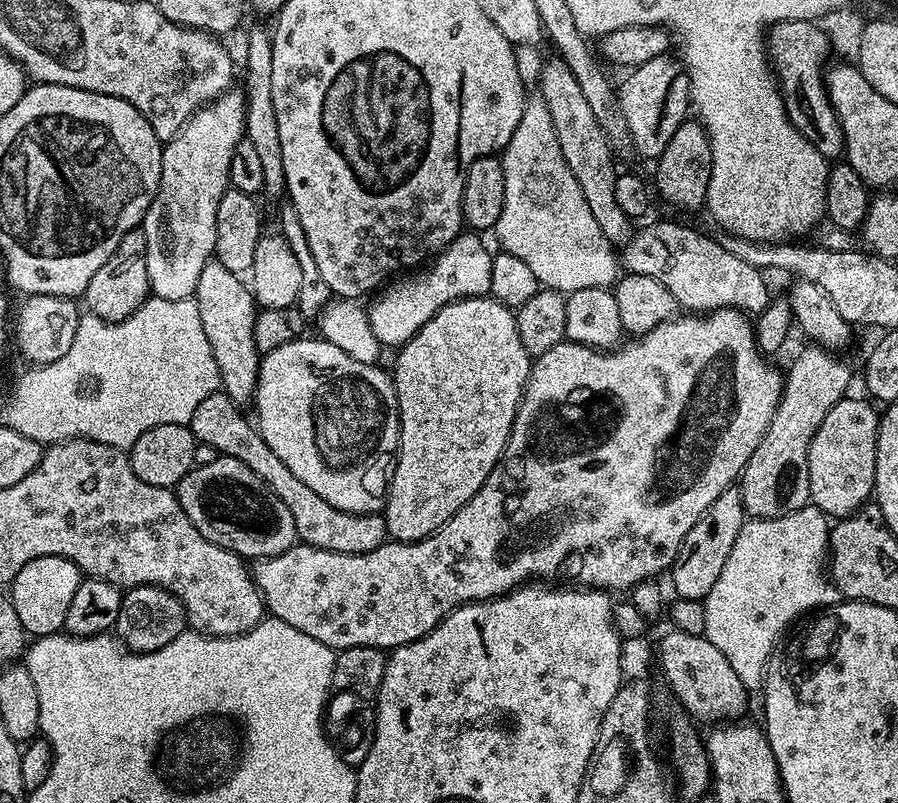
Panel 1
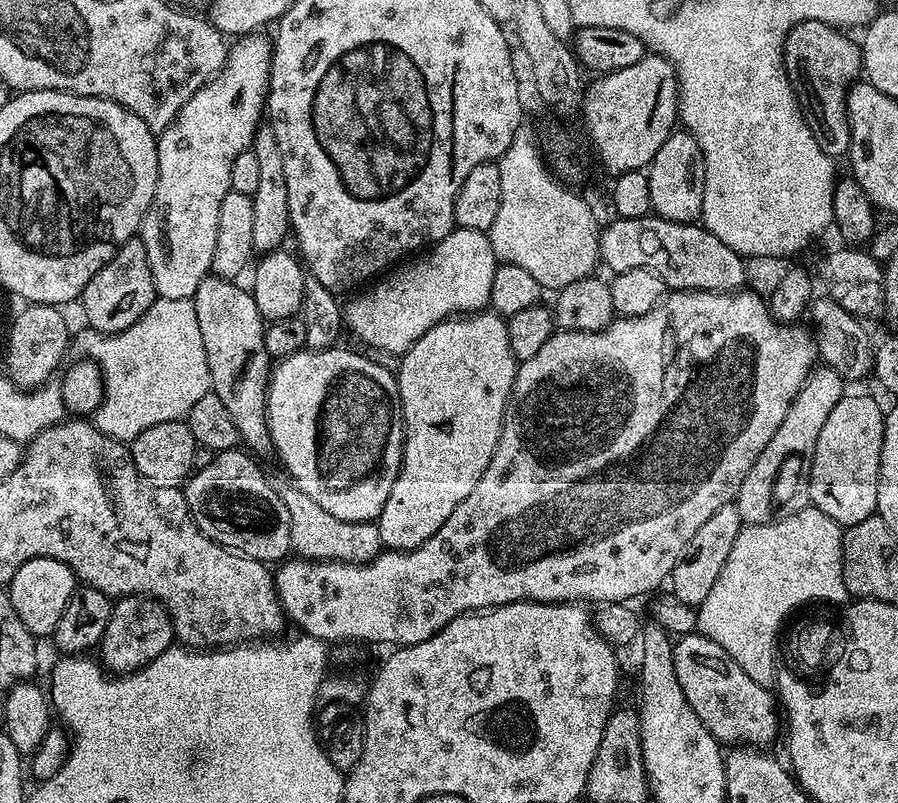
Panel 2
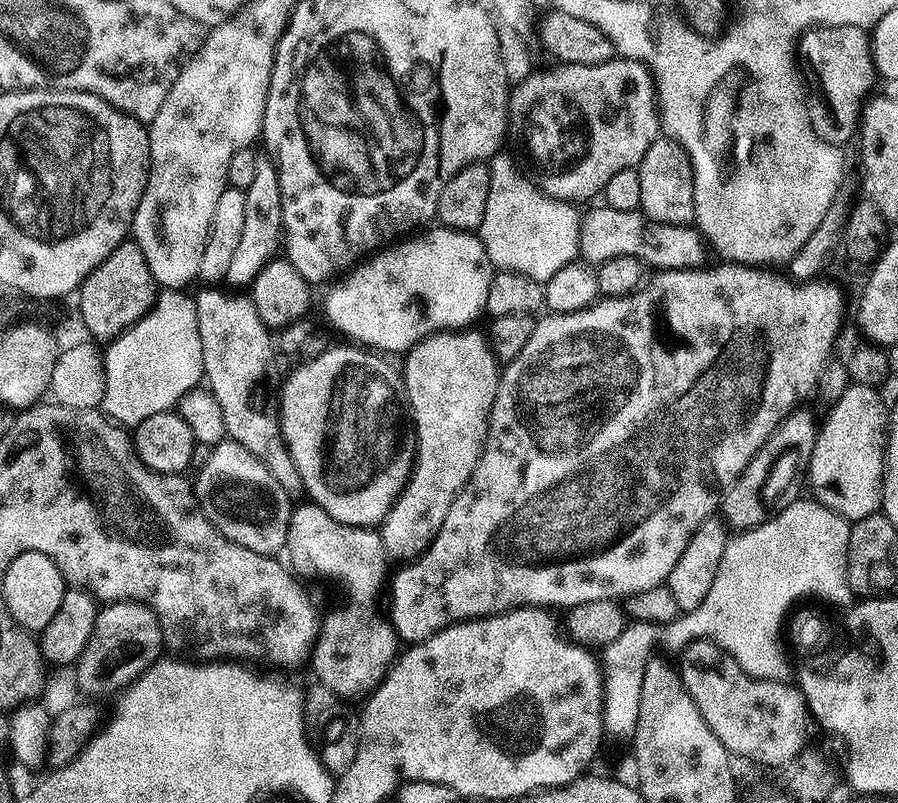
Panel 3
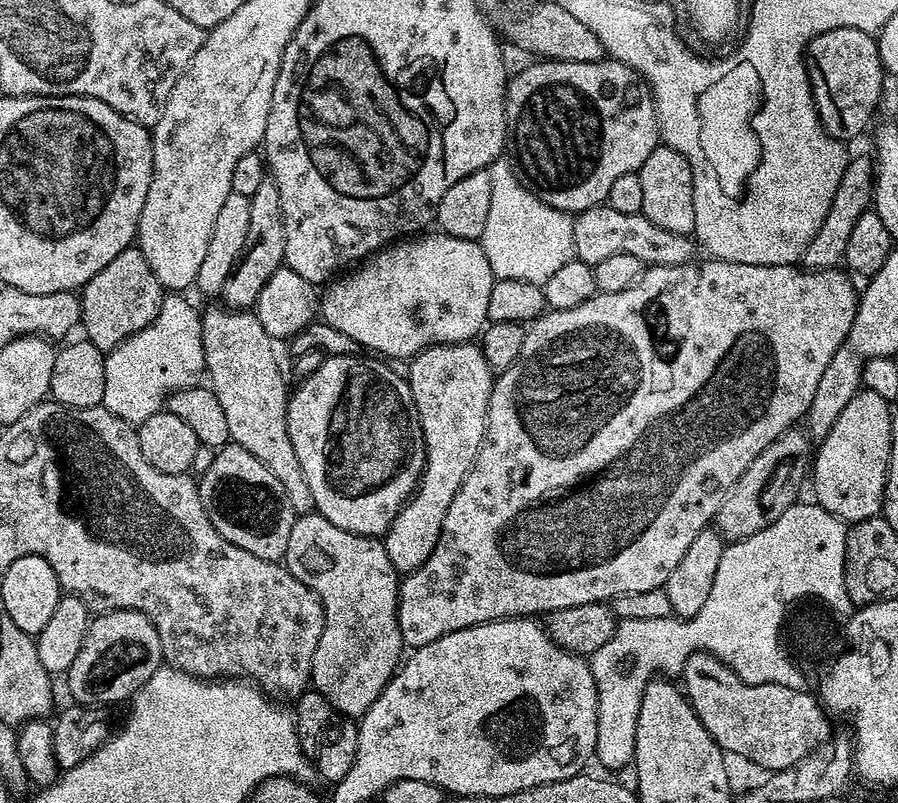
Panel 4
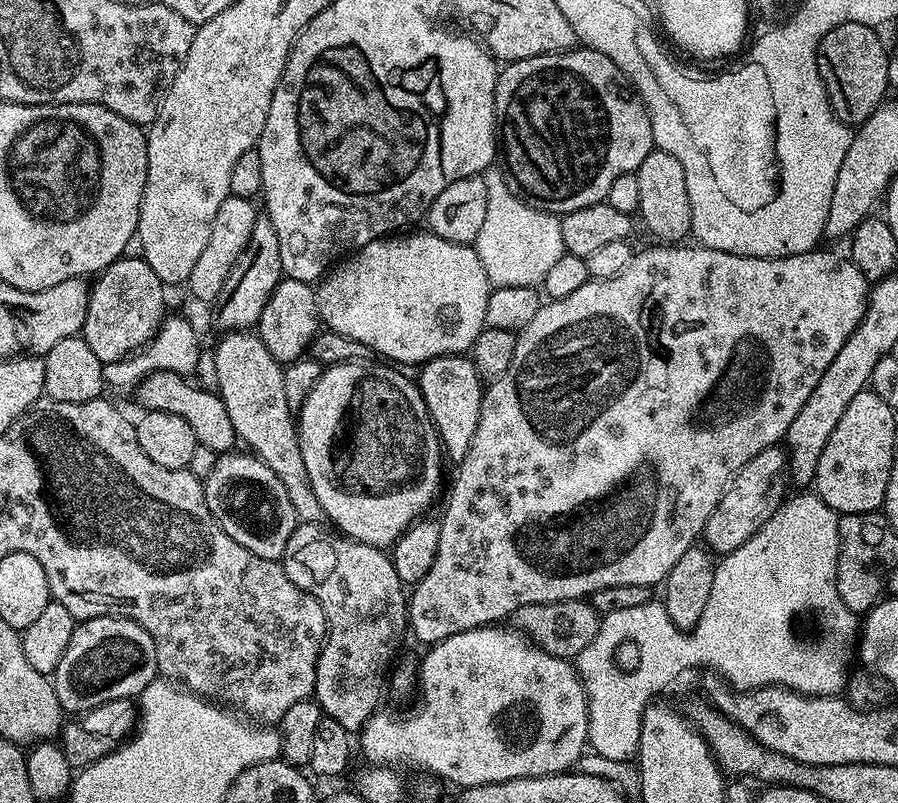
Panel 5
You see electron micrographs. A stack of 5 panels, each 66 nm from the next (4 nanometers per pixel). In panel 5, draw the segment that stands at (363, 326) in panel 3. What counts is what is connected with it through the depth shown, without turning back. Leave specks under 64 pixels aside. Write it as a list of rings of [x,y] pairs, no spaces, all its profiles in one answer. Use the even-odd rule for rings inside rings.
[[[420,230],[382,236],[379,240],[357,248],[339,261],[316,288],[316,305],[327,331],[360,342],[368,346],[377,357],[385,356],[388,359],[385,361],[397,365],[423,366],[435,356],[467,353],[480,331],[486,327],[484,319],[490,285],[475,247],[446,242],[446,238],[438,238],[430,230],[416,231]]]

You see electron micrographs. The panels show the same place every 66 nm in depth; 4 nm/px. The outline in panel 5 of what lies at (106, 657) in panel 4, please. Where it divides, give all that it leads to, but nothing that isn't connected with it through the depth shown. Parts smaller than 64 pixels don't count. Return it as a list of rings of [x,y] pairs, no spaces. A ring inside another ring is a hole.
[[[99,616],[77,623],[70,638],[70,646],[66,648],[66,654],[62,654],[56,667],[54,685],[63,711],[68,714],[83,714],[106,702],[139,697],[157,676],[156,647],[147,630],[132,620],[127,620],[125,616]]]

